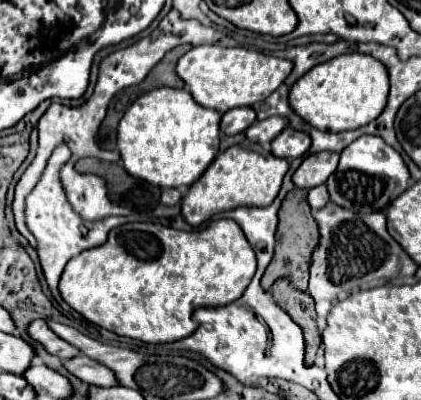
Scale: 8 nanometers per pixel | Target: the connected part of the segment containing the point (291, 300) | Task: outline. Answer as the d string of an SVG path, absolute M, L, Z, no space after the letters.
M278 279L272 285L270 293L274 301L280 303L280 307L294 319L294 323L302 327L304 339L306 339L306 365L312 365L316 357L316 349L322 341L316 327L316 311L314 311L312 297L308 293L300 293L292 289L288 279Z

